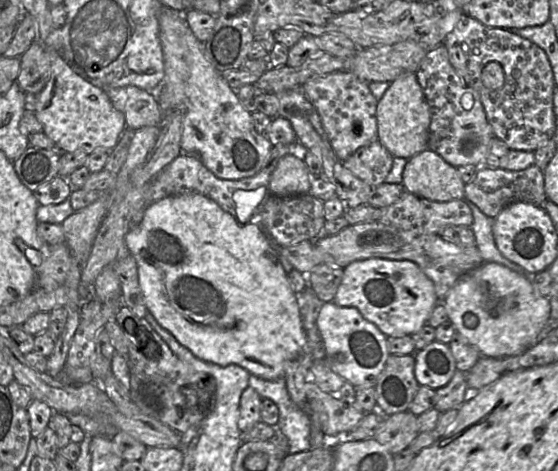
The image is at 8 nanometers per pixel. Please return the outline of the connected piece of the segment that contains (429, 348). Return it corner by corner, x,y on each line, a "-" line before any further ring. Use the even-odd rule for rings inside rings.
434,340
416,351
414,357
414,374
419,385
434,390
445,386
457,370
455,359
446,343

